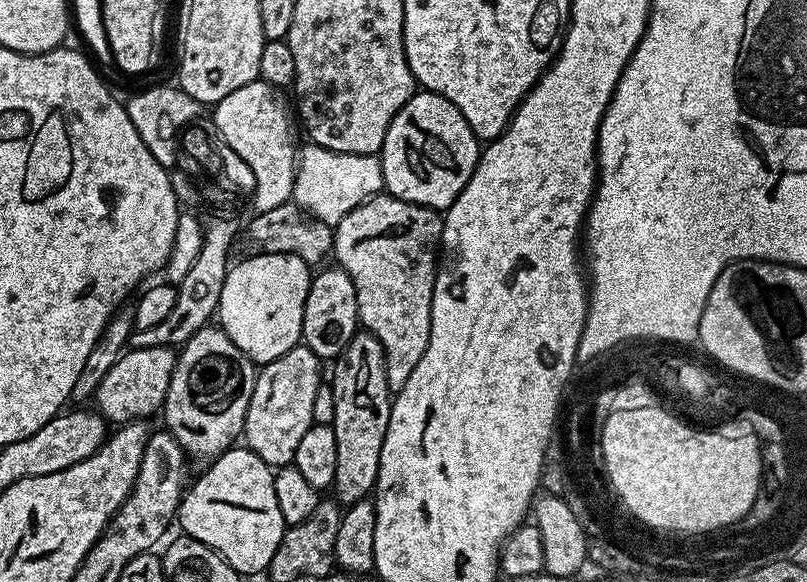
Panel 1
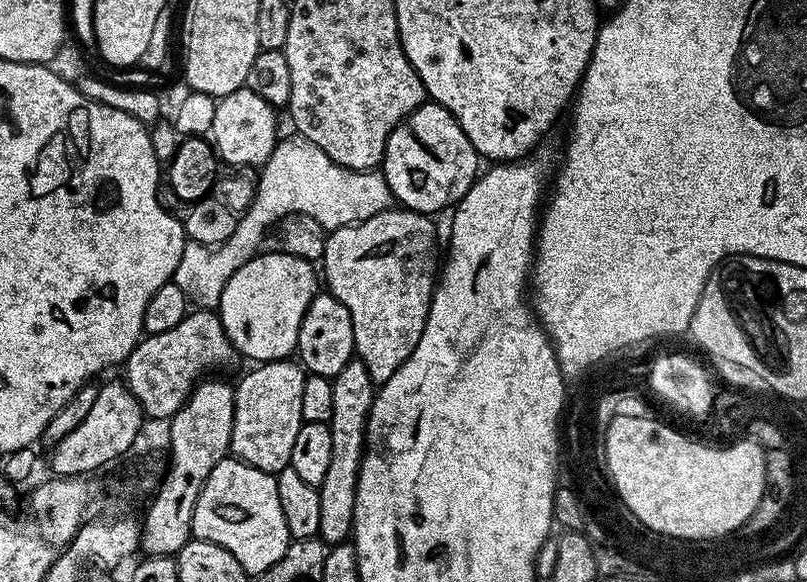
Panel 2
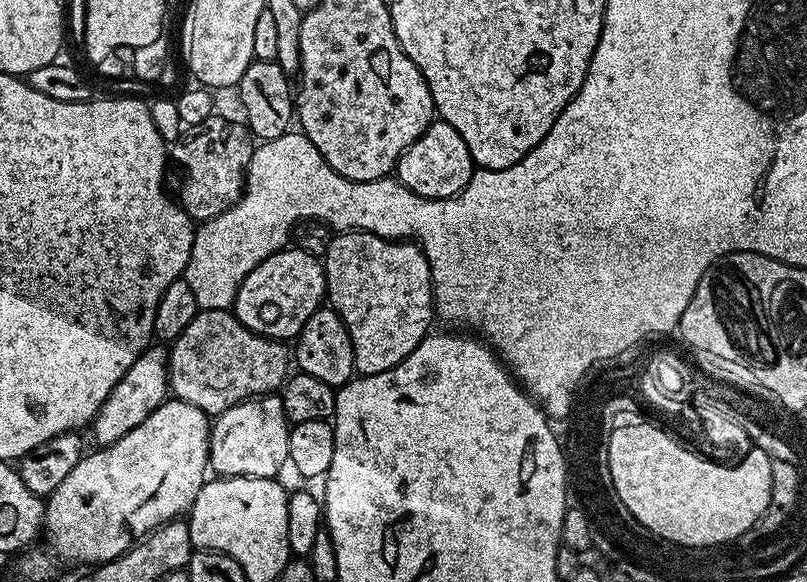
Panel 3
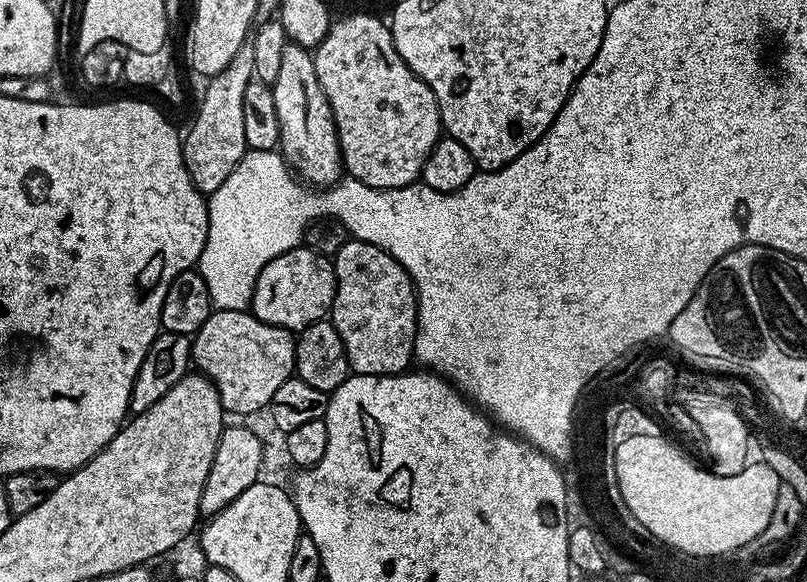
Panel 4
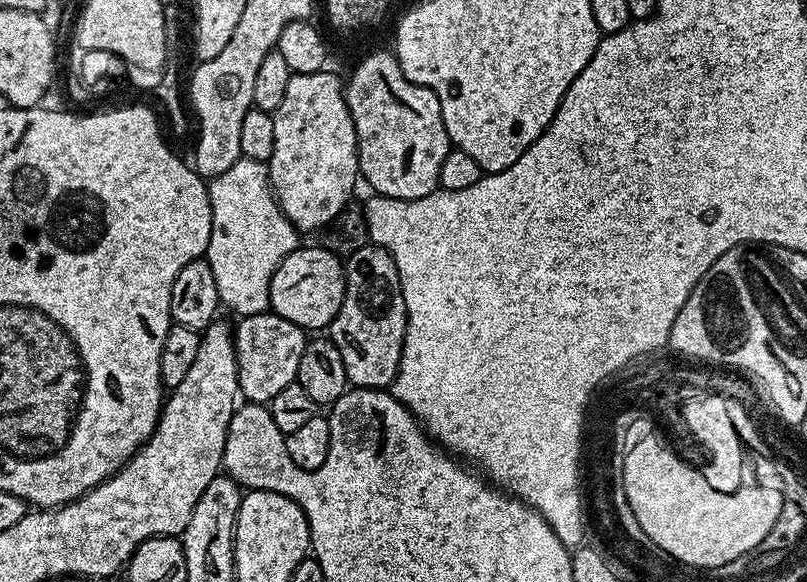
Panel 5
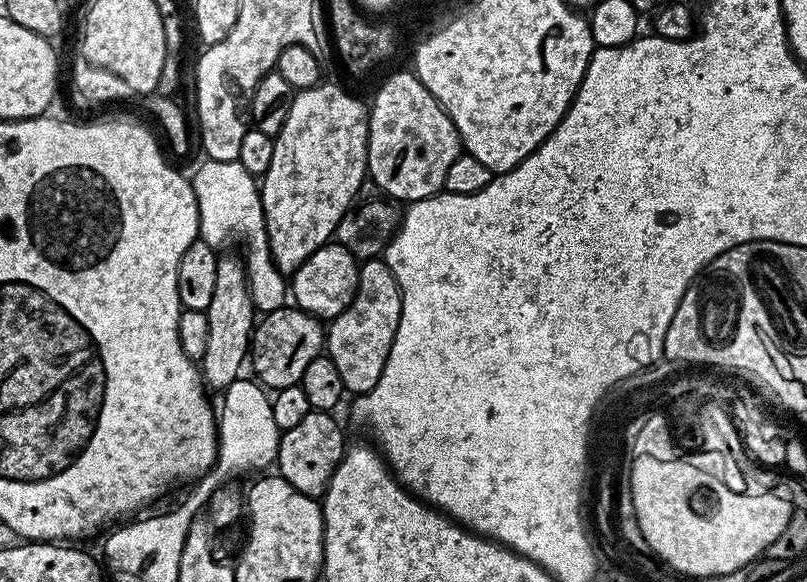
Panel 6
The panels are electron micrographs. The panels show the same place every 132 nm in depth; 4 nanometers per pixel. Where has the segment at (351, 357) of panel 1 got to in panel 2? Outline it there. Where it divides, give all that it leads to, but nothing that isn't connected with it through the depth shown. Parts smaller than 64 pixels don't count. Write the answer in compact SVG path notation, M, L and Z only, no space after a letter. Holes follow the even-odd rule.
M354 358L336 376L331 377L334 390L334 414L330 421L334 441L334 450L330 454L330 467L326 469L326 478L318 485L320 513L318 521L319 539L325 545L343 544L352 535L354 522L354 498L358 486L358 470L364 457L364 431L368 425L368 412L372 409L374 385L366 366L360 359Z

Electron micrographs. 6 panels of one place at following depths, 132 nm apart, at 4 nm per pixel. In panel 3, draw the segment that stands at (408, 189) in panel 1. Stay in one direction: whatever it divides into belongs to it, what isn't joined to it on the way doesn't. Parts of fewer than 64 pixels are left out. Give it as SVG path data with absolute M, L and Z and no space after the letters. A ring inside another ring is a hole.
M433 119L429 128L410 145L396 164L395 175L401 184L406 185L414 194L422 198L445 200L456 196L470 182L474 171L472 155L458 130L446 121Z

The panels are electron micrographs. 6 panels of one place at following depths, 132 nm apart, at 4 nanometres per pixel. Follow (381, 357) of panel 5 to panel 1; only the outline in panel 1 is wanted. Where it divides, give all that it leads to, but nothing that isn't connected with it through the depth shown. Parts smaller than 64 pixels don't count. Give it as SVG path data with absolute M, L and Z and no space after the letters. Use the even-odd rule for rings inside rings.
M387 194L372 196L365 204L359 204L357 208L350 210L350 214L346 214L342 218L342 222L338 222L334 225L331 255L334 257L334 260L336 256L335 263L343 272L350 274L350 278L354 282L356 319L359 327L363 329L363 331L368 332L374 338L378 338L378 342L384 351L384 366L388 369L388 386L389 389L392 390L399 390L406 382L406 378L410 378L410 370L414 370L414 366L418 366L418 358L422 358L422 354L426 354L426 342L430 342L430 306L432 305L436 269L438 267L440 235L443 229L444 222L441 213L437 211L437 209L427 208L421 204L411 204L402 198Z

